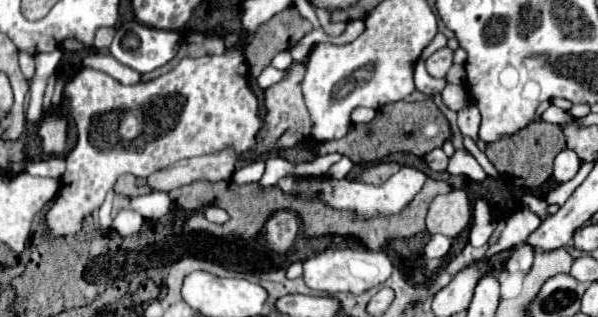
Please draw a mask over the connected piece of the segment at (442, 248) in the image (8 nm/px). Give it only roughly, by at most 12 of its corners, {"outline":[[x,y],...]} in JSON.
{"outline":[[433,235],[425,245],[427,259],[445,257],[451,249],[451,239]]}

